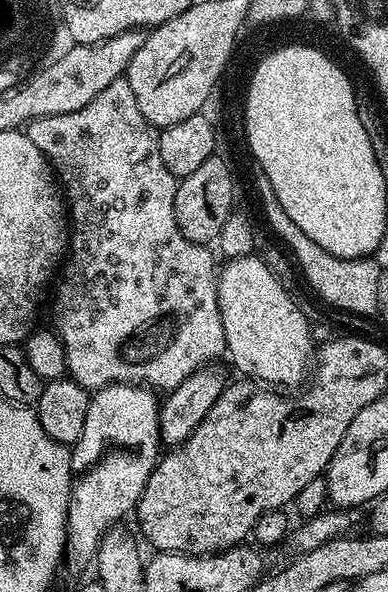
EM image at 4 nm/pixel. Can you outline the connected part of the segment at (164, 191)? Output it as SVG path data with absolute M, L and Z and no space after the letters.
M122 77L117 79L111 85L107 85L107 89L103 89L103 93L99 93L99 97L95 97L95 101L91 101L91 105L83 105L83 109L75 109L71 113L63 113L62 115L52 115L46 119L33 119L27 125L27 134L29 140L35 145L35 149L39 149L44 153L45 158L49 160L49 166L53 168L56 178L59 180L60 186L63 188L64 198L67 200L67 211L71 216L71 238L67 248L67 258L64 260L63 266L59 271L59 278L56 280L57 292L53 295L53 311L57 314L57 324L55 330L57 336L63 341L63 349L65 350L65 369L68 378L86 389L100 389L111 385L112 383L135 383L142 387L156 389L161 393L168 393L176 389L187 377L191 377L191 373L195 373L195 369L204 367L207 363L220 360L220 355L226 354L225 350L225 334L223 333L223 321L219 313L219 301L217 300L217 272L218 268L213 267L214 252L208 246L203 244L193 244L191 241L181 235L180 228L177 227L175 197L178 180L167 169L167 165L163 165L163 157L159 157L159 141L157 140L159 131L147 121L147 117L143 117L143 113L139 113L139 104L135 101L135 93L131 93L131 85L128 78Z

